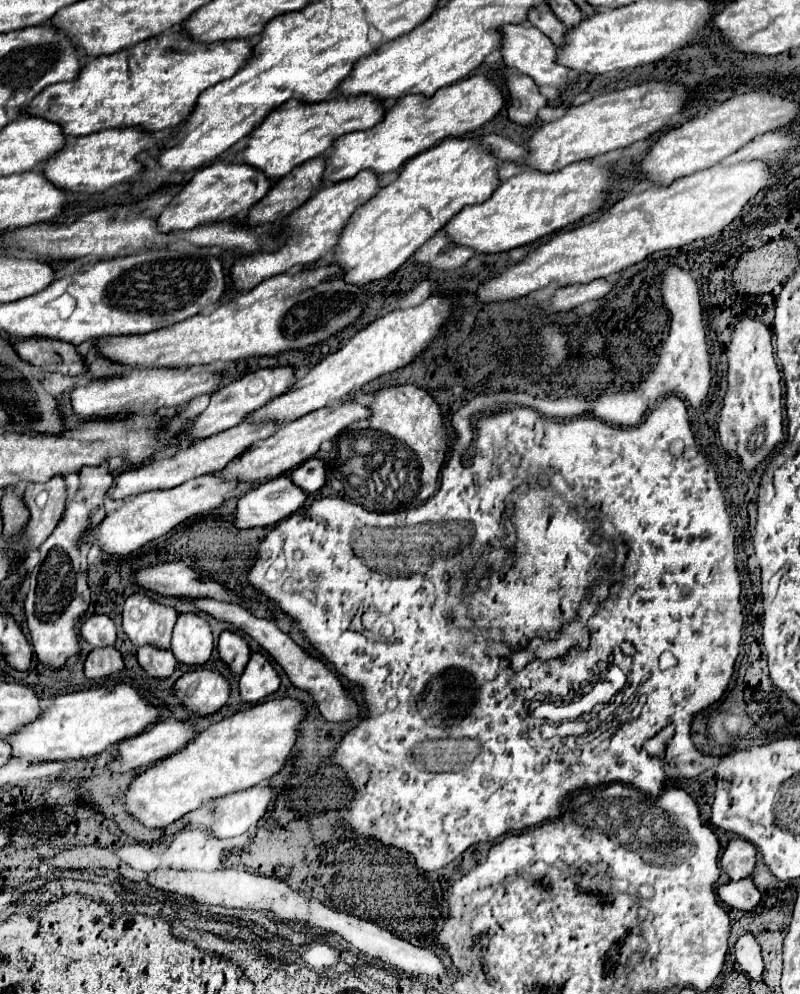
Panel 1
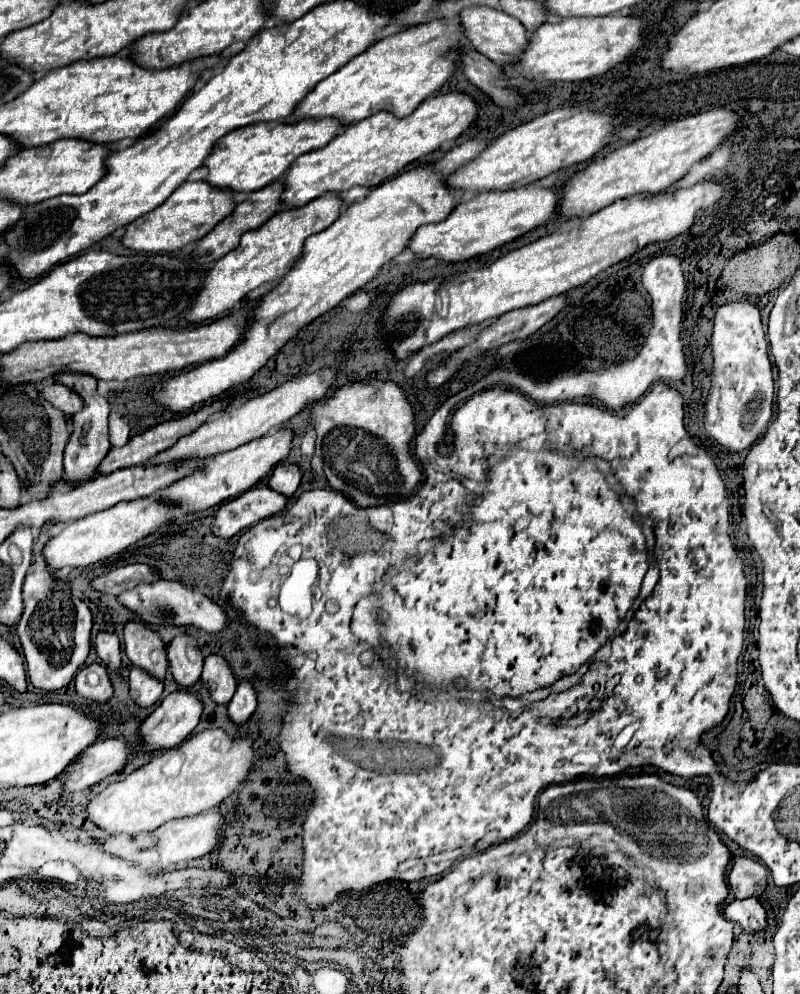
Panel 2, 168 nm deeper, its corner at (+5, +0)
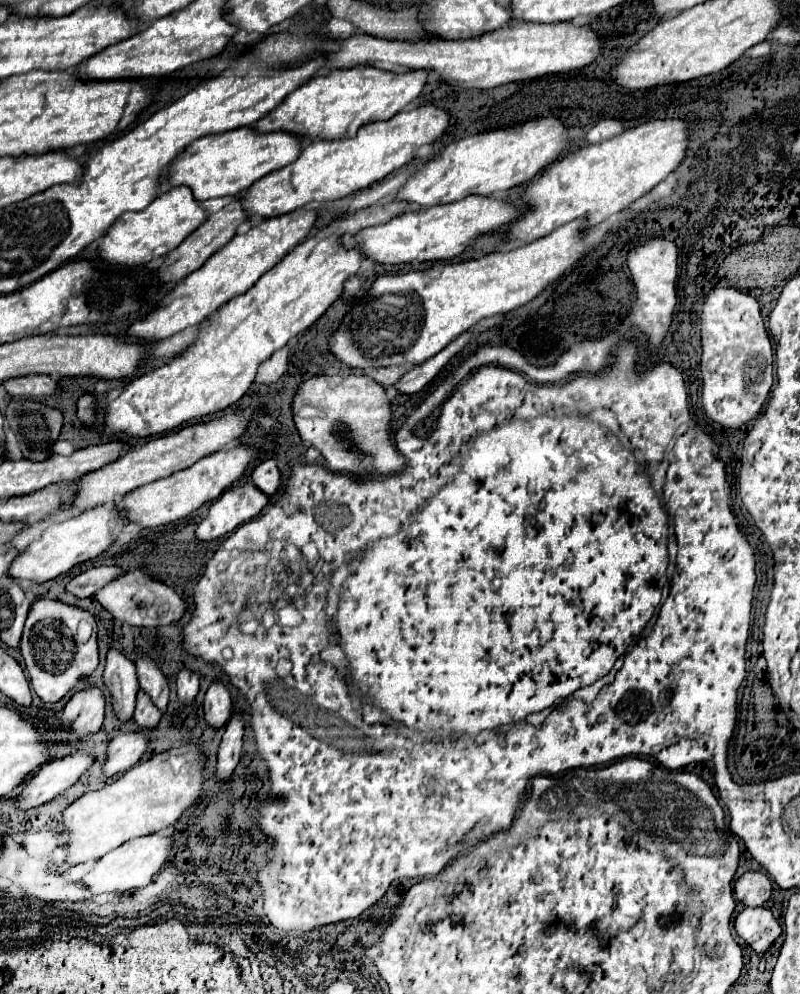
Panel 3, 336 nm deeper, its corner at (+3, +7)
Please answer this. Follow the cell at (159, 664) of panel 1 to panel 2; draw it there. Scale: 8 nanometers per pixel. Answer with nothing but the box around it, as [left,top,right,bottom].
[129,668,163,708]

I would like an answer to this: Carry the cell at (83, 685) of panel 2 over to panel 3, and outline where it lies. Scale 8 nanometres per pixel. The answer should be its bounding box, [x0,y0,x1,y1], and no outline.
[61,685,105,741]

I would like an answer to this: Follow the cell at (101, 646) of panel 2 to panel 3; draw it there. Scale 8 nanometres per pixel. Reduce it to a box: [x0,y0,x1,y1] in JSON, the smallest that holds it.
[103,647,139,721]

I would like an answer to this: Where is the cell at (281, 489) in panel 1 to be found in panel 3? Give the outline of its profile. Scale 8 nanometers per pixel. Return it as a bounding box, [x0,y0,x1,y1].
[195,483,269,541]

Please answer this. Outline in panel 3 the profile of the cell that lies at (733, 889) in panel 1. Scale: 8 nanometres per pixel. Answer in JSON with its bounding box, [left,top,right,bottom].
[735,907,781,955]

